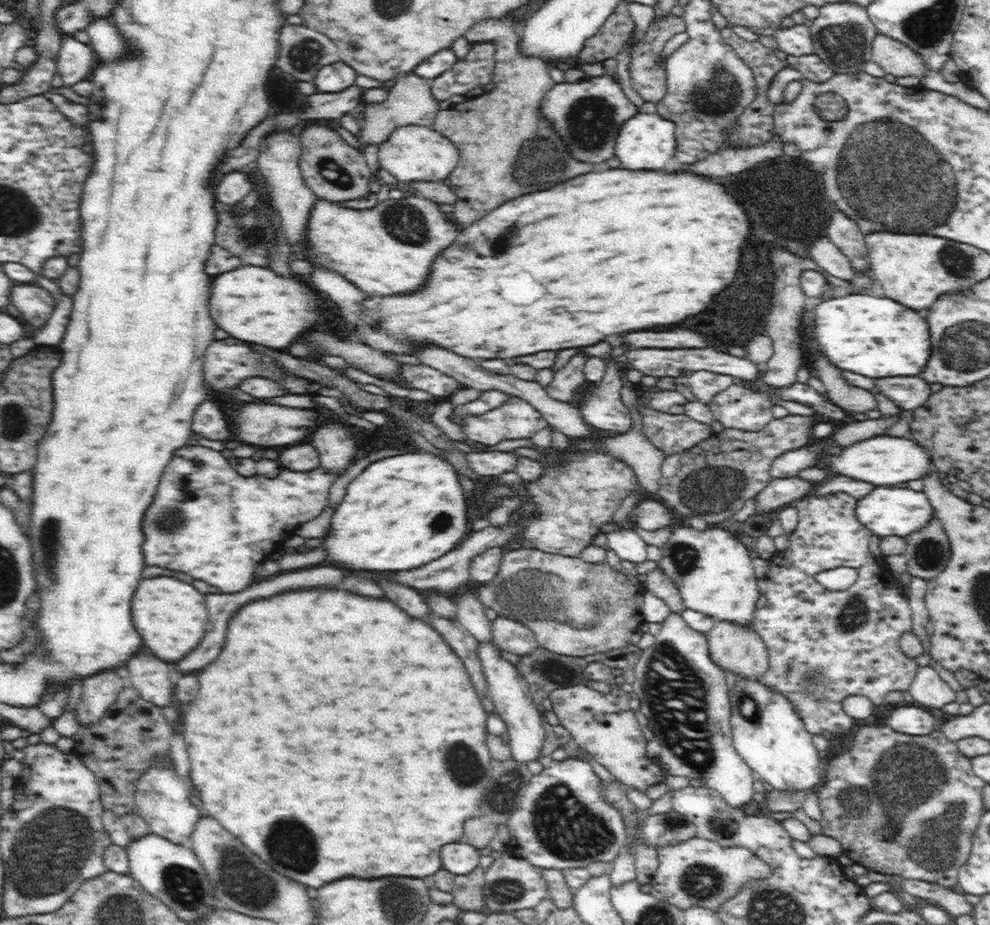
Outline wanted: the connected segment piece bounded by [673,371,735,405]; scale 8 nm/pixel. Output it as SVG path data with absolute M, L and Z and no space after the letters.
M696 371L685 377L673 377L676 384L688 384L695 396L704 405L710 404L714 394L730 386L735 377L729 374L716 374L710 371Z

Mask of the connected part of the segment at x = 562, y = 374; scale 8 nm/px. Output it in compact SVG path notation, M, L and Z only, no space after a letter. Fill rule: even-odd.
M578 352L576 356L570 358L570 362L558 369L551 383L546 385L546 392L554 399L562 402L574 402L576 389L586 382L584 378L584 364L586 364L586 354Z

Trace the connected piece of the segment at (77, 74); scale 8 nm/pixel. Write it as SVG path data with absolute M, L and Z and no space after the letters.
M62 38L57 56L57 73L62 77L64 86L69 87L85 80L96 66L96 55L90 46L75 38Z

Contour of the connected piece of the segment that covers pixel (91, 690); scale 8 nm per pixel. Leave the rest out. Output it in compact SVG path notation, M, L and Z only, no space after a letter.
M118 670L100 672L83 682L81 698L77 702L77 719L81 724L98 722L105 710L124 688L124 678Z

